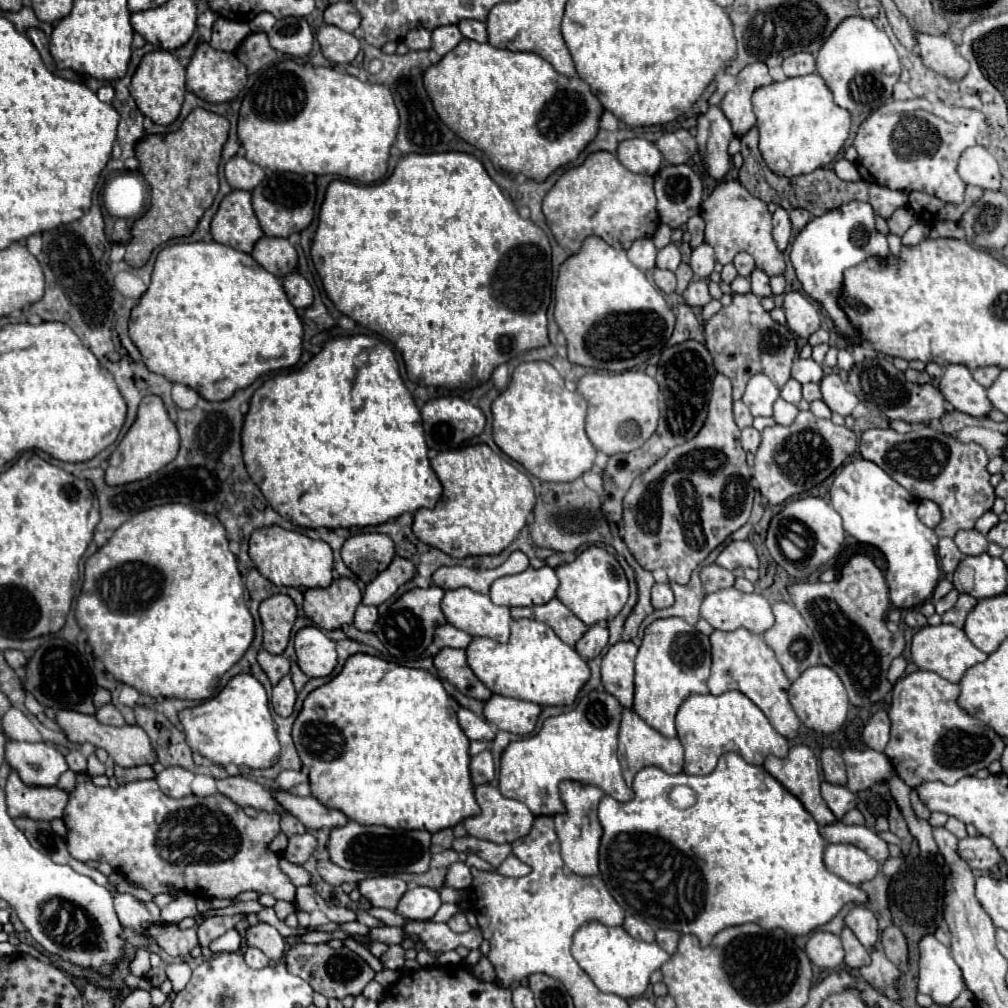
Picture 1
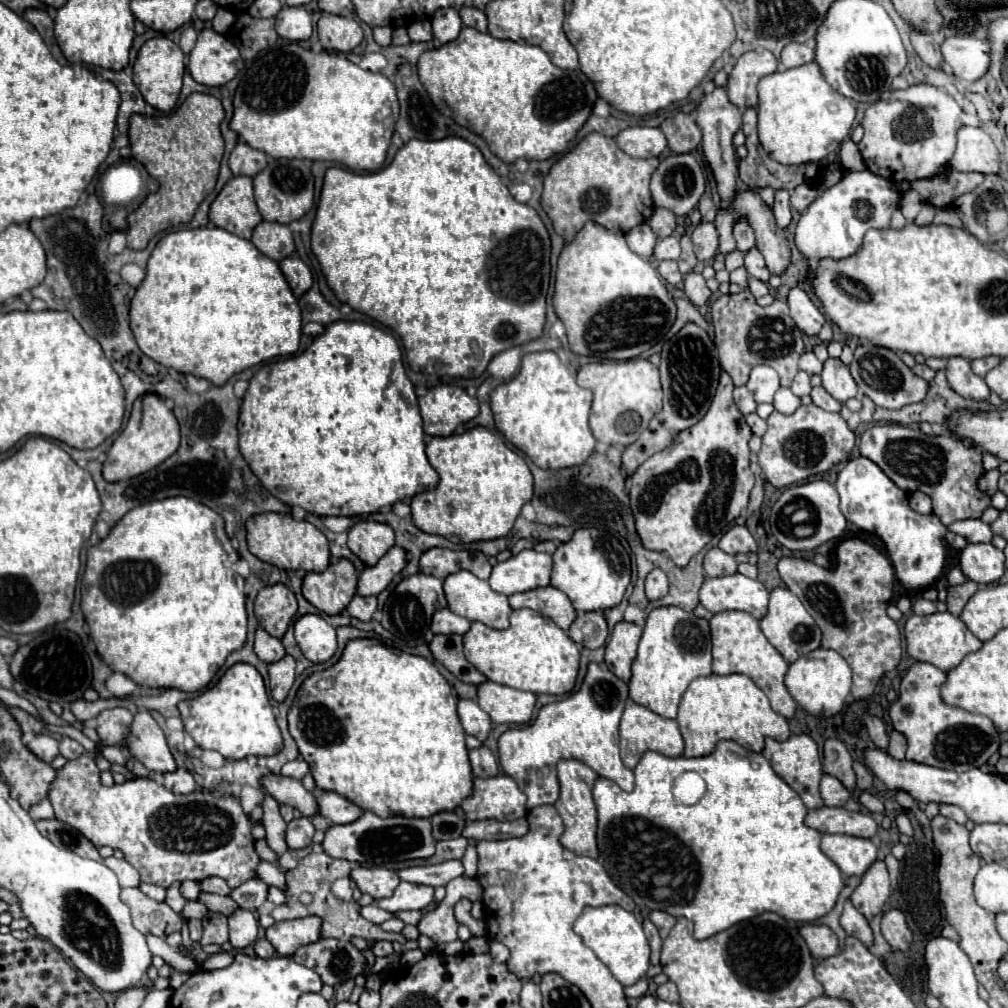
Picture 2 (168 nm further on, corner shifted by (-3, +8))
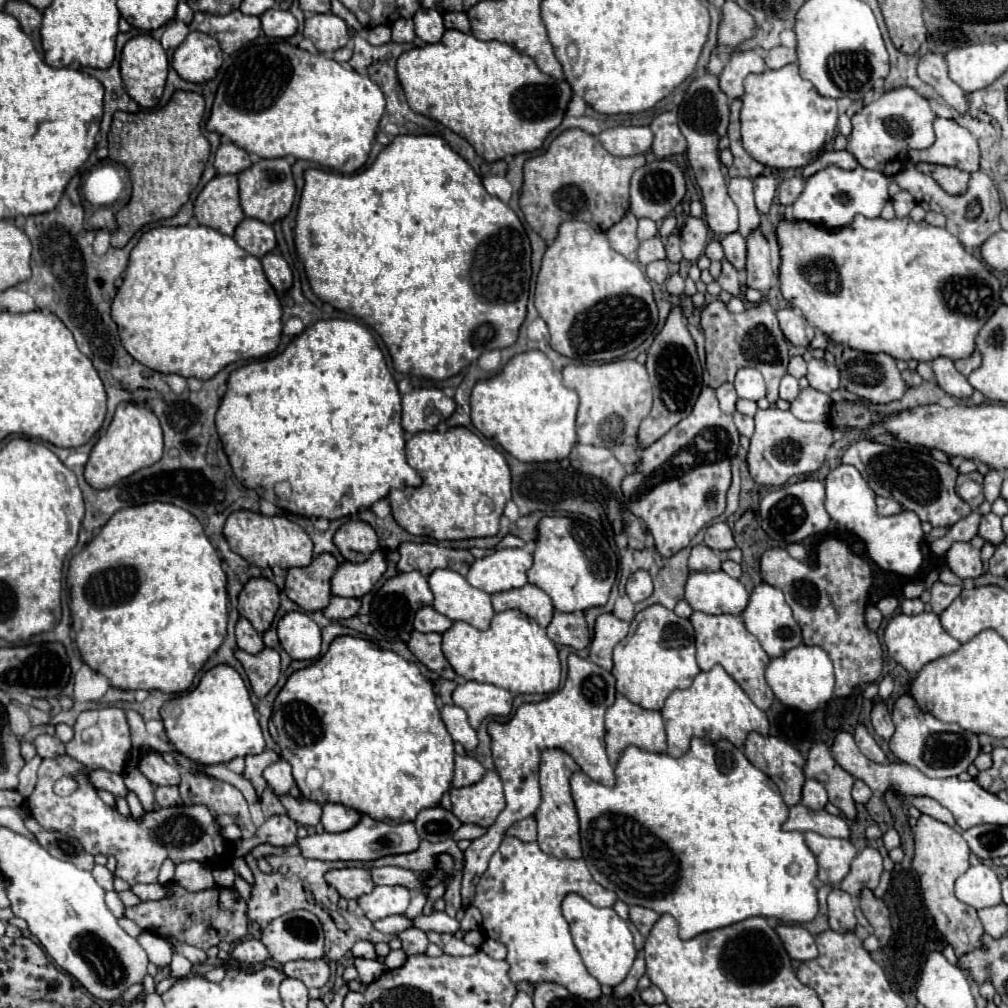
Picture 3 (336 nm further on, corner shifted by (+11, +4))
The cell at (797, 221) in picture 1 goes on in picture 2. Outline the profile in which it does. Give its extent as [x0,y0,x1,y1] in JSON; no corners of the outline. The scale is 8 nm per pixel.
[790,185,818,211]

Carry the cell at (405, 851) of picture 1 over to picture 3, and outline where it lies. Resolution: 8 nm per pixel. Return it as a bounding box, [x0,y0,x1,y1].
[298,815,420,861]

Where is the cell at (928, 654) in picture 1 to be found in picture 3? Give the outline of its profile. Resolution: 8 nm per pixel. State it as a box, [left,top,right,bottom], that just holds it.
[884,613,960,675]

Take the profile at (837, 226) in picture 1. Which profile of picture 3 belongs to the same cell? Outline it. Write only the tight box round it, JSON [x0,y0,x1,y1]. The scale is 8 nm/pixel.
[792,167,888,231]

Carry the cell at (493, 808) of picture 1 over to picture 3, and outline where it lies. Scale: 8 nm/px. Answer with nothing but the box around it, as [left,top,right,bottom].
[452,771,506,827]

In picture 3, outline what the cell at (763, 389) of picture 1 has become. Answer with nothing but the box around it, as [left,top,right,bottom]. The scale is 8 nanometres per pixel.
[734,367,766,401]

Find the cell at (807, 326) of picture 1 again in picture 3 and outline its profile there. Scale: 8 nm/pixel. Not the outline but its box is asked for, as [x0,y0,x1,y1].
[776,307,814,347]

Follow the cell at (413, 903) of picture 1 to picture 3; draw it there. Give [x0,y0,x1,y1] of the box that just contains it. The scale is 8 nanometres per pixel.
[358,887,410,921]

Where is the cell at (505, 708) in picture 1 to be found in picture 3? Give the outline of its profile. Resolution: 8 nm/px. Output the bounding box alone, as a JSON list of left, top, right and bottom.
[452,681,514,729]

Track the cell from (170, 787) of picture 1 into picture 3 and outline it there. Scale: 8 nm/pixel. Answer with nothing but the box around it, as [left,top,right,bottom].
[156,785,180,807]

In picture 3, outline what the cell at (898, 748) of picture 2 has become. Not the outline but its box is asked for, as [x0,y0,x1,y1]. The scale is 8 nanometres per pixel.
[872,703,894,741]

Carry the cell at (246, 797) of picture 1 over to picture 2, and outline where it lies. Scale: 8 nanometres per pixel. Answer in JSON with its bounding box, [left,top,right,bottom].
[262,775,318,817]

